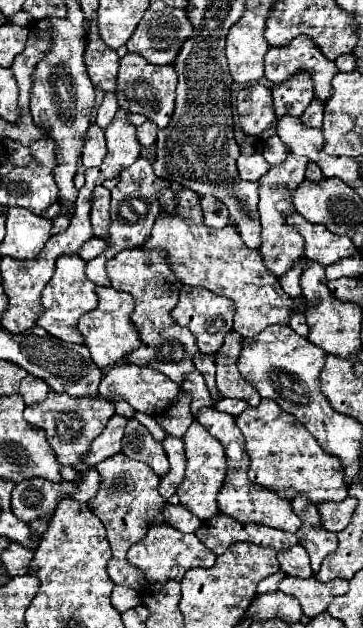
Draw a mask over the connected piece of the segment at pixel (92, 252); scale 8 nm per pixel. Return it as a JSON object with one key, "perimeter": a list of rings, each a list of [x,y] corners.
{"perimeter":[[[90,240],[90,242],[86,242],[86,244],[78,250],[78,256],[80,256],[82,260],[90,260],[90,258],[96,258],[98,254],[102,254],[106,248],[108,248],[108,242],[106,242],[106,240]]]}

